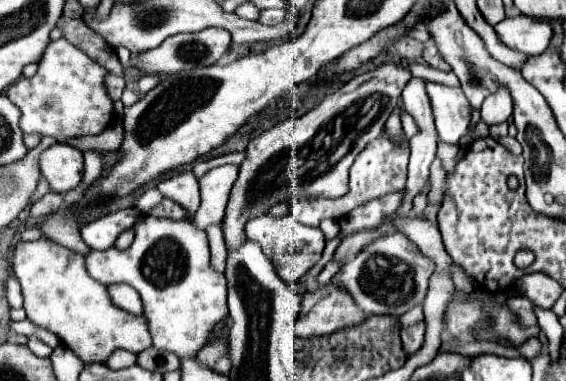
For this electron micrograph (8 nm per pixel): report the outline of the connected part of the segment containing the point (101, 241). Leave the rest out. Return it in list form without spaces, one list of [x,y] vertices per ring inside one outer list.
[[[125,208],[107,216],[101,216],[93,222],[87,222],[81,226],[81,238],[89,248],[95,250],[107,250],[113,246],[115,238],[127,230],[133,228],[135,220],[141,216],[137,208]]]

